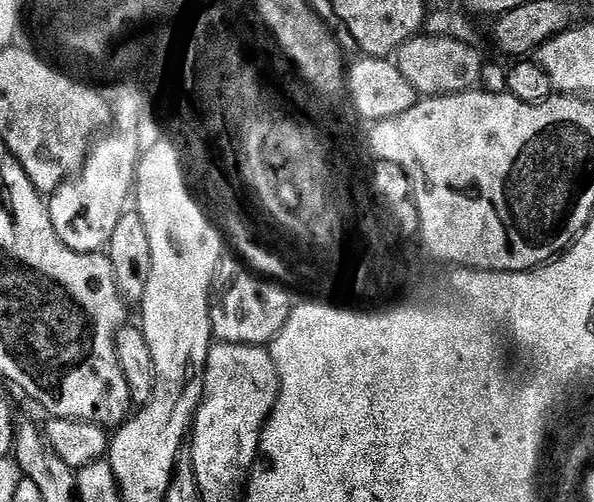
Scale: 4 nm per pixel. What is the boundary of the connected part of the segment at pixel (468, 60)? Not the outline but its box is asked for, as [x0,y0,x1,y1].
[397,34,485,97]

